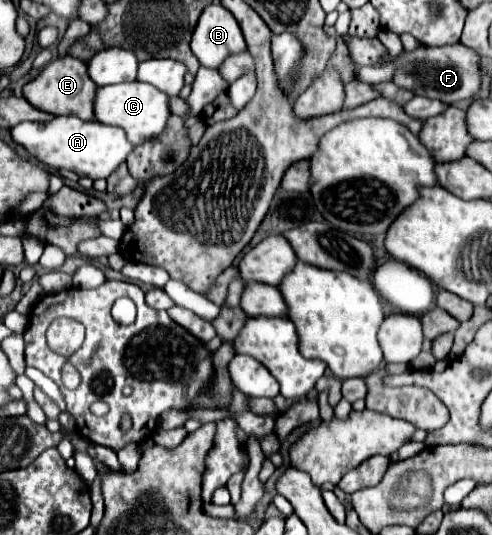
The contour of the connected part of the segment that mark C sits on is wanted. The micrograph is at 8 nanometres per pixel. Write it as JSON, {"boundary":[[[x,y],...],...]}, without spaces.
{"boundary":[[[139,80],[113,84],[113,86],[101,86],[95,92],[93,114],[95,114],[97,122],[123,128],[127,134],[127,140],[133,146],[139,146],[145,140],[149,140],[165,130],[165,124],[169,118],[169,98],[163,92],[159,92],[157,88],[153,88],[145,82],[139,82]]]}

